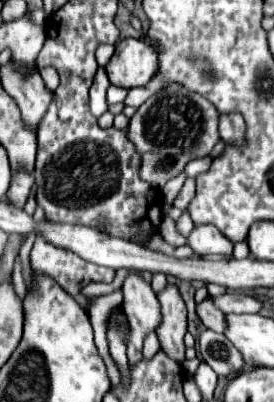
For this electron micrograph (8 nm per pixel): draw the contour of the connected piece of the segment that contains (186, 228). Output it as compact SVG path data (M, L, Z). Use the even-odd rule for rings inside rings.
M184 211L182 216L176 221L176 227L179 233L182 234L184 237L187 238L187 236L189 236L191 230L193 230L194 228L194 224L187 211Z

